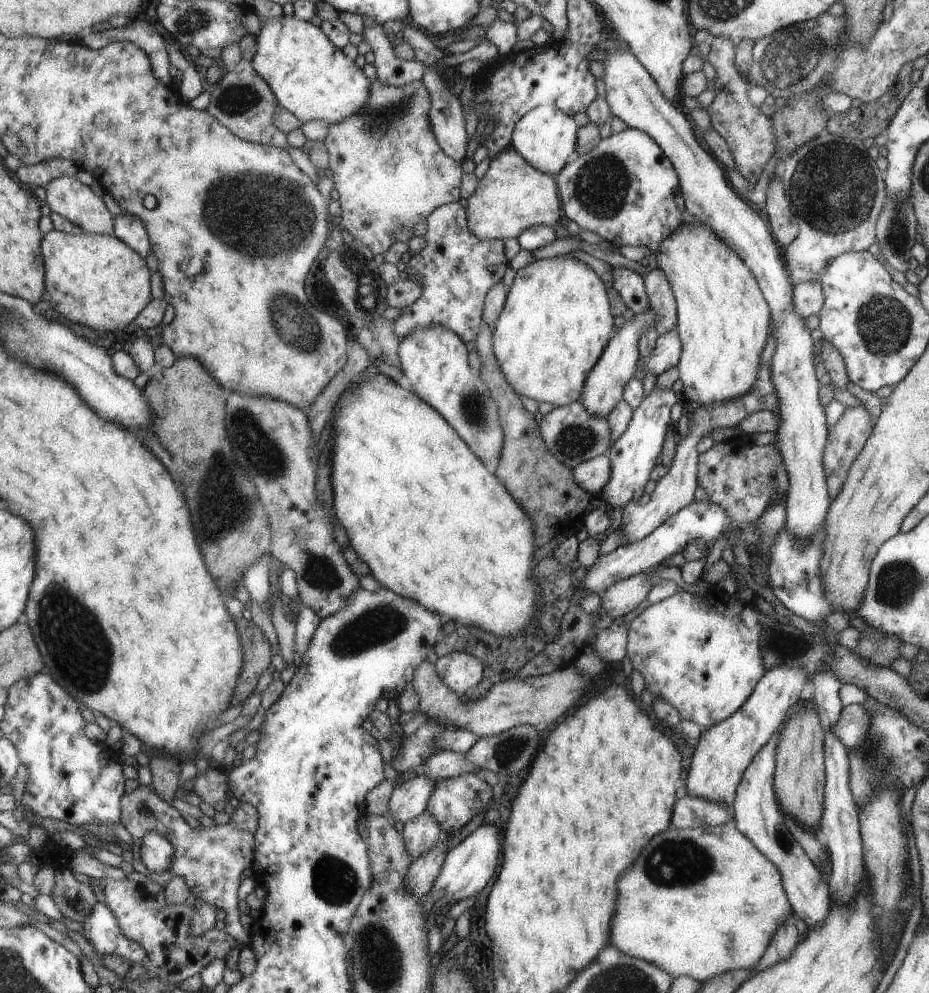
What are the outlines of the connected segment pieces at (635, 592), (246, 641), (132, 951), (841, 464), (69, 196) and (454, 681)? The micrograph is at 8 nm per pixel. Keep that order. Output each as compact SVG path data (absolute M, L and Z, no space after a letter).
M651 571L620 580L601 594L601 606L613 619L624 617L647 599L655 581Z
M240 616L237 618L237 628L244 646L245 665L230 706L239 705L255 692L257 683L272 662L272 648L256 624Z
M106 902L99 903L96 911L84 924L84 934L99 953L106 955L118 954L132 964L142 963L148 953L122 929L120 920Z
M864 405L846 408L844 414L840 416L840 420L830 428L828 443L825 444L824 450L825 472L830 475L847 475L857 461L857 457L864 451L869 437L873 435L874 426L874 418Z
M65 175L52 180L45 188L48 195L45 203L53 212L82 226L87 233L115 235L116 218L92 186L80 178Z
M459 648L440 657L435 668L455 694L467 695L484 679L483 662Z

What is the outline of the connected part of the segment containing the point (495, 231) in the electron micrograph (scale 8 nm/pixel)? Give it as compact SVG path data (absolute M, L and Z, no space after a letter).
M508 146L490 162L484 178L479 180L477 190L468 199L469 230L480 239L518 239L522 232L537 225L554 227L560 222L564 206L560 206L554 175L545 174L530 165L512 146Z

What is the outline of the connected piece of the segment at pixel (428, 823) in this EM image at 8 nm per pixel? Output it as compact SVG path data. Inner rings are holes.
M427 811L416 819L404 823L403 836L414 860L433 848L434 844L439 842L440 834L441 825Z

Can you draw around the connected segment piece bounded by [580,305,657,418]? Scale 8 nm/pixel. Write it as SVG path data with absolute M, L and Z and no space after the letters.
M650 305L645 312L636 313L634 318L626 320L624 326L609 341L609 347L605 349L605 353L598 360L593 371L589 373L581 395L580 401L589 410L589 414L607 418L614 406L624 398L626 384L633 379L633 375L638 369L641 338L654 328L656 323L657 313L654 313Z

